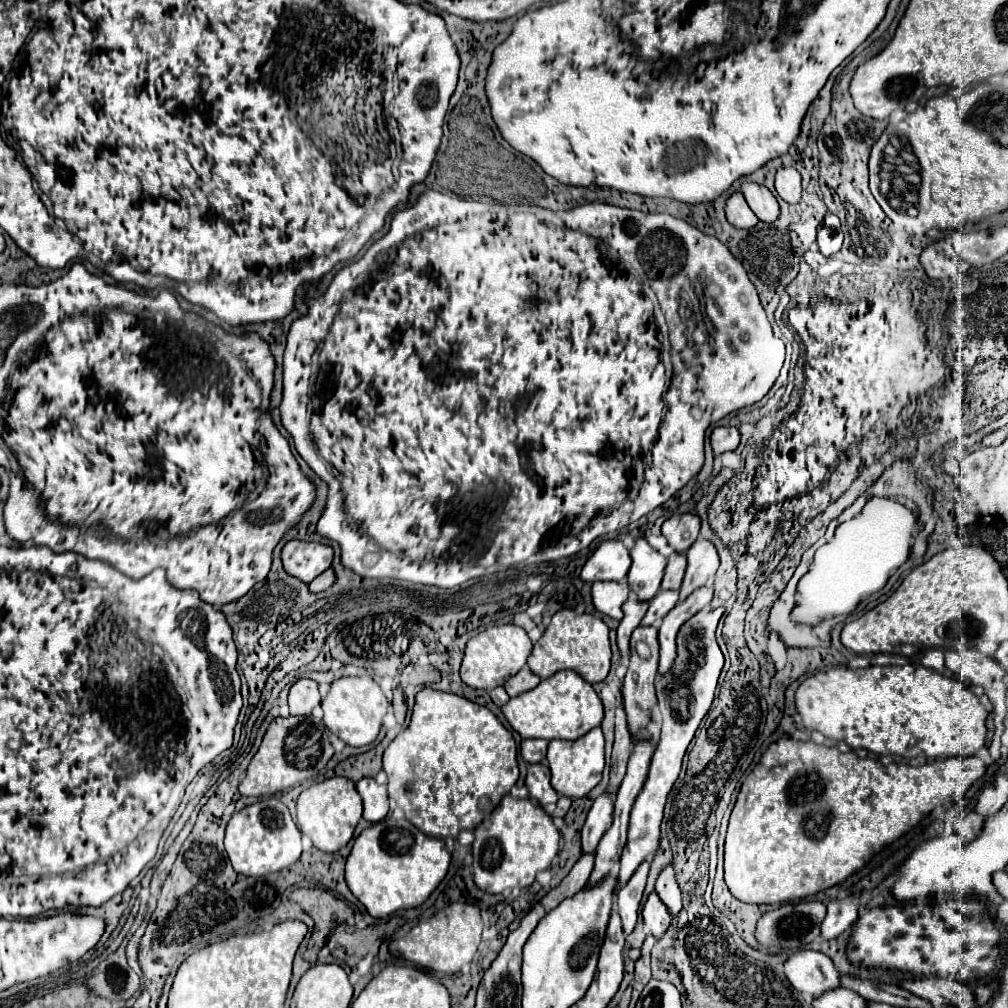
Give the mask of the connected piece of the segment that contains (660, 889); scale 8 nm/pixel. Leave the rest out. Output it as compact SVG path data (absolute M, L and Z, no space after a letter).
M673 863L665 865L665 869L659 873L657 883L655 883L655 891L661 895L661 899L669 907L671 915L677 915L681 911L681 889L679 889L679 883L675 879Z

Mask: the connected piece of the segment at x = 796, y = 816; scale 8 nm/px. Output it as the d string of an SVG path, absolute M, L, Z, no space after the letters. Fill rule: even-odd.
M781 737L779 741L771 743L767 751L761 755L755 769L749 773L749 777L743 781L741 791L737 795L737 803L733 807L729 829L725 837L725 883L729 891L743 903L785 903L793 899L803 899L809 895L815 895L827 887L833 887L841 881L845 881L851 873L859 871L871 857L877 853L883 845L893 843L897 837L901 837L905 831L909 831L913 825L917 825L927 813L931 813L937 805L944 804L954 798L954 803L961 800L969 787L985 773L985 763L979 757L947 757L937 759L927 765L911 767L892 762L885 766L879 759L871 757L857 757L853 751L843 753L837 747L825 747L817 745L813 741L797 741L791 737Z

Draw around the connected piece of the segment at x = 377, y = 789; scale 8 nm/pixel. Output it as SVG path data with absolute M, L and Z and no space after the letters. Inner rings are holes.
M365 777L357 785L357 791L363 799L363 819L369 823L379 823L389 813L387 787L375 783L375 779Z

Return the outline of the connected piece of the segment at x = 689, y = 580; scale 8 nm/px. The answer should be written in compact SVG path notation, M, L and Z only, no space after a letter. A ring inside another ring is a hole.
M697 539L693 547L687 551L687 573L683 585L679 589L681 599L691 595L699 587L707 587L715 581L715 573L719 567L719 555L711 541Z

